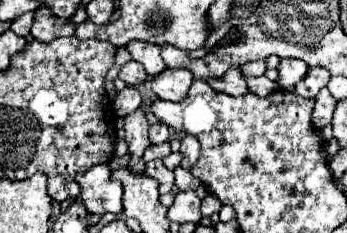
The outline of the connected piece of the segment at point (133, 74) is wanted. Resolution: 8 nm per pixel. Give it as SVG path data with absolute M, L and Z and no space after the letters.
M129 61L127 65L123 65L119 77L121 77L127 85L139 85L139 83L145 83L145 81L147 81L147 73L145 73L143 65L137 63L137 61Z

